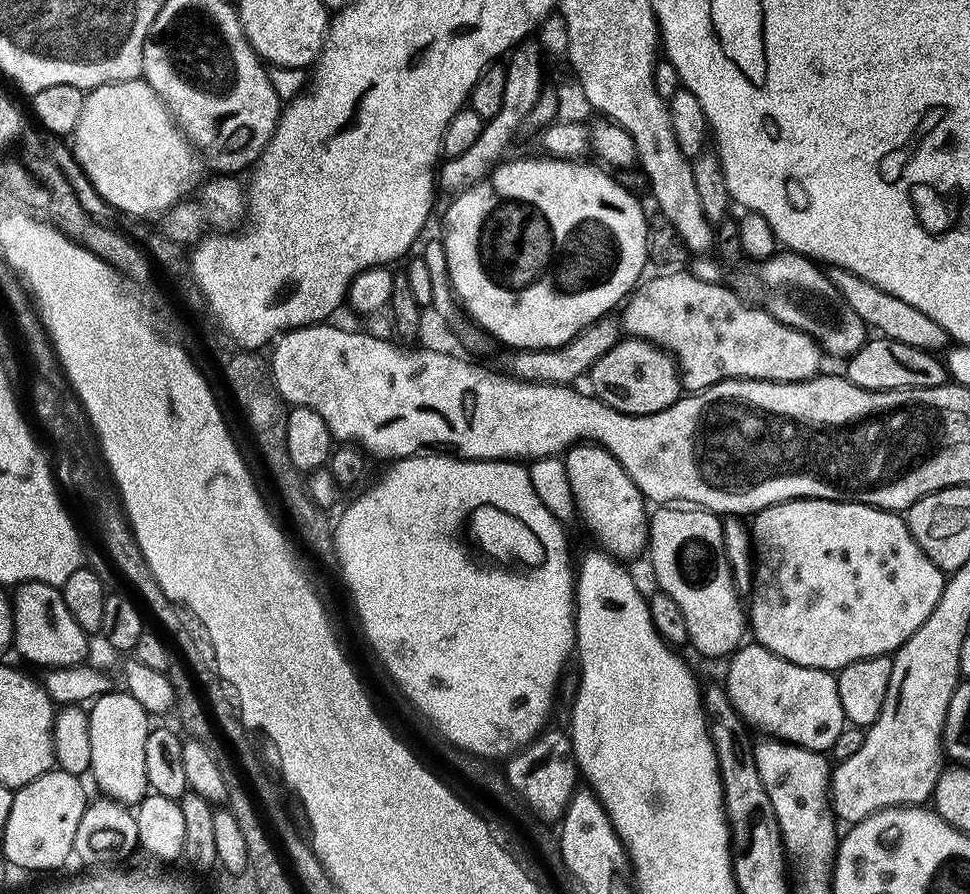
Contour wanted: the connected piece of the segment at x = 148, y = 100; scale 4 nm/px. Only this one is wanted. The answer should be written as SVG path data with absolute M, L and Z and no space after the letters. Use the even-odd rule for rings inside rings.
M142 78L123 80L113 84L103 84L91 89L82 102L82 115L78 118L78 126L71 141L76 151L76 160L82 171L88 175L92 188L108 204L113 204L128 218L160 218L171 210L176 203L185 199L188 192L201 183L201 157L195 148L188 143L184 133L176 127L176 121L168 113L168 108L158 98L158 94Z

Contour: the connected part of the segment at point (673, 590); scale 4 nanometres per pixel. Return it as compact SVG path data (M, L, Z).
M660 506L650 516L648 526L647 555L652 555L652 572L656 575L659 591L670 594L686 618L688 644L696 647L704 656L724 656L741 647L746 636L746 612L740 609L740 600L735 582L732 580L731 566L723 546L722 520L715 512L695 506Z

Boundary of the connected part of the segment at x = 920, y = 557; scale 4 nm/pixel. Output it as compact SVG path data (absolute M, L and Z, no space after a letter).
M787 500L781 504L772 504L755 513L750 520L751 547L754 549L754 575L750 596L752 596L752 612L750 608L750 632L755 643L769 648L774 654L807 668L823 668L825 670L841 670L850 663L868 660L875 656L887 656L901 648L930 618L934 606L944 589L945 573L936 568L919 548L918 542L911 536L905 517L899 512L887 512L884 508L872 508L868 504L854 504L842 500Z

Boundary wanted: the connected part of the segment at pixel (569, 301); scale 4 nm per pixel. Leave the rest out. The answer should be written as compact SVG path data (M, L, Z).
M547 154L528 156L525 160L505 159L483 180L470 188L461 191L456 200L444 212L444 241L446 266L449 282L459 307L468 311L475 327L481 333L487 334L493 340L501 340L509 344L512 350L560 348L569 343L581 331L590 327L597 320L609 315L612 307L623 305L626 297L641 283L645 275L644 266L649 263L647 252L647 215L646 208L640 205L640 200L624 184L619 184L613 173L599 163L583 164L583 159L561 160Z

